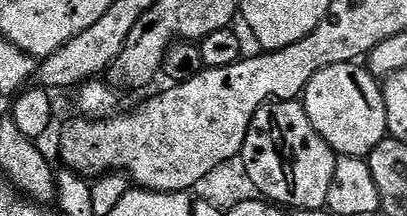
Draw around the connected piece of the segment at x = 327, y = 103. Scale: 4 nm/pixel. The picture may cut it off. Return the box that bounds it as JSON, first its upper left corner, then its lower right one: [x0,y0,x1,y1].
[304,62,388,158]

